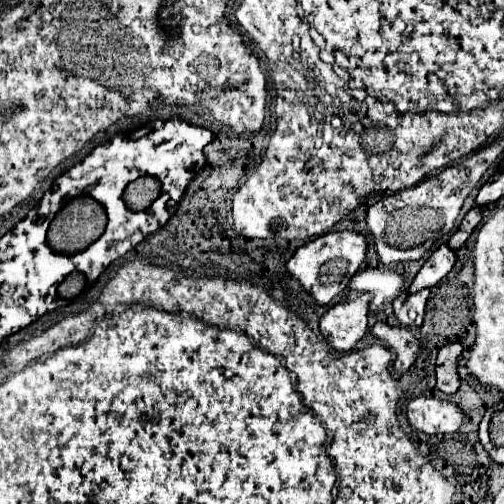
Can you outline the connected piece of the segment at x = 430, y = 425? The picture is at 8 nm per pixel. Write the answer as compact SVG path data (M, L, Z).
M418 396L414 400L410 400L410 404L406 406L406 418L408 418L408 424L418 430L418 432L424 432L424 434L452 434L460 428L462 424L462 412L456 404L450 404L450 402L444 402L444 400L438 400L436 396Z

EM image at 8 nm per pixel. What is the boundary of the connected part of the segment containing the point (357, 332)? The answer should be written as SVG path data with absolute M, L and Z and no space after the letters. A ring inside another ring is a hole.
M362 294L352 302L334 304L320 318L320 334L336 352L350 352L366 334L370 294Z

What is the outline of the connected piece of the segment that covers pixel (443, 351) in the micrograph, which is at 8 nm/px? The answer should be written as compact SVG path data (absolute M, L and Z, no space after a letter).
M446 344L440 348L438 358L436 358L436 388L454 394L460 386L458 382L458 372L456 372L456 358L462 352L460 344Z

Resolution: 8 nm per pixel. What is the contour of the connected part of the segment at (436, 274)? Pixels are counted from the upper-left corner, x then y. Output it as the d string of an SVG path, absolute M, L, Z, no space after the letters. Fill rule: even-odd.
M446 244L436 248L432 252L432 256L424 262L420 272L416 274L414 282L408 288L408 294L414 294L422 288L432 288L436 282L440 282L452 270L454 262L456 262L456 254Z

